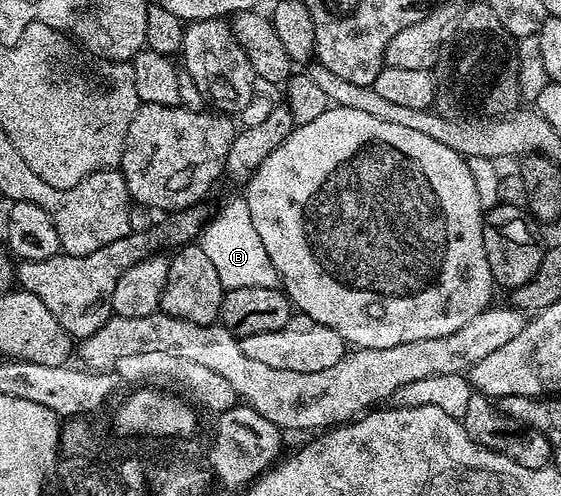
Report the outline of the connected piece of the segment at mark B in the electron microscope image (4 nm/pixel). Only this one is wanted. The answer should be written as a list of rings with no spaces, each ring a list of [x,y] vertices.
[[[243,197],[229,199],[201,228],[199,246],[211,265],[215,265],[215,273],[219,273],[219,281],[226,289],[247,289],[248,287],[275,287],[279,280],[275,265],[267,257],[267,249],[263,249],[263,241],[259,241],[259,233],[255,233],[255,225],[251,221],[251,211],[247,209],[247,201]]]

